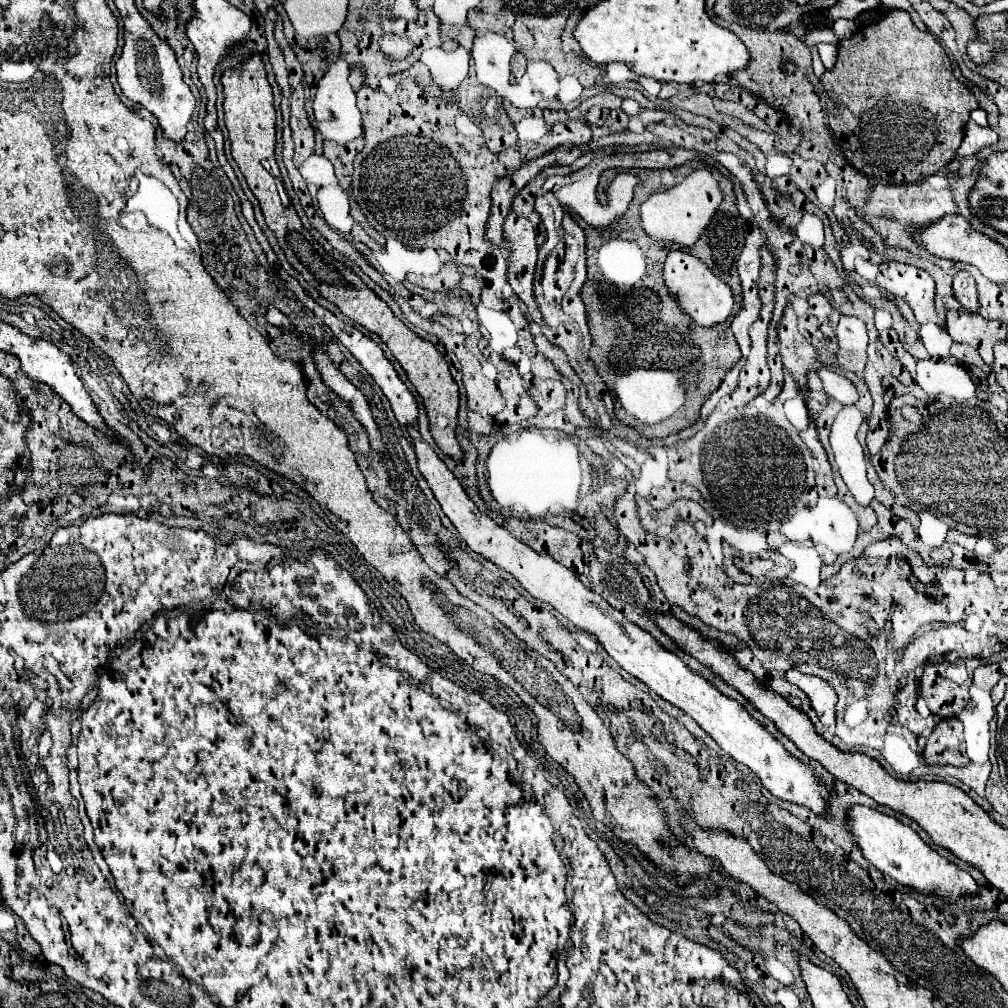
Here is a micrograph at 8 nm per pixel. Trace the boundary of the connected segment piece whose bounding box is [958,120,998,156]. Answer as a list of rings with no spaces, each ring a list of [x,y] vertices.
[[[970,120],[966,124],[966,132],[964,132],[962,144],[958,148],[958,154],[960,156],[972,156],[978,150],[982,150],[984,146],[990,146],[990,144],[996,144],[996,142],[998,142],[998,134],[992,128],[988,128],[988,126],[982,128],[982,126],[978,126]]]

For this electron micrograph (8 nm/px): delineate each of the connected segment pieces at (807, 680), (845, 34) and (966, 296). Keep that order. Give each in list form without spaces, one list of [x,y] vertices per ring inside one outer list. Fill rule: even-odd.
[[[788,670],[784,672],[784,678],[790,680],[790,684],[796,684],[810,700],[812,708],[816,710],[818,720],[824,726],[834,726],[834,706],[838,702],[836,692],[818,676],[806,676],[800,674],[798,670]]]
[[[844,18],[836,20],[836,22],[832,24],[832,28],[834,28],[834,32],[838,34],[840,40],[844,40],[844,38],[852,38],[854,32],[856,32],[856,24],[854,24],[854,20],[844,20]]]
[[[960,270],[954,276],[954,296],[956,296],[956,300],[962,304],[962,308],[966,312],[970,312],[970,314],[978,312],[980,304],[978,304],[976,284],[974,284],[974,278],[966,270]]]

